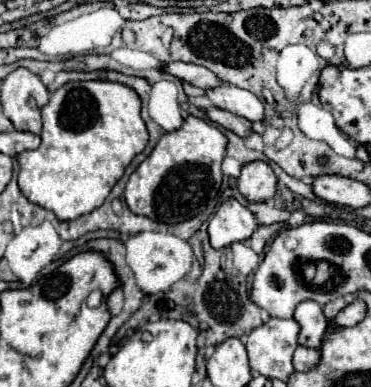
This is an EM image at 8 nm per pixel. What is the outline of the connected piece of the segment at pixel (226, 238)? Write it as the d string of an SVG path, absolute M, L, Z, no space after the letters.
M228 198L212 216L208 234L214 248L230 246L236 240L246 240L258 228L254 214L236 198Z

